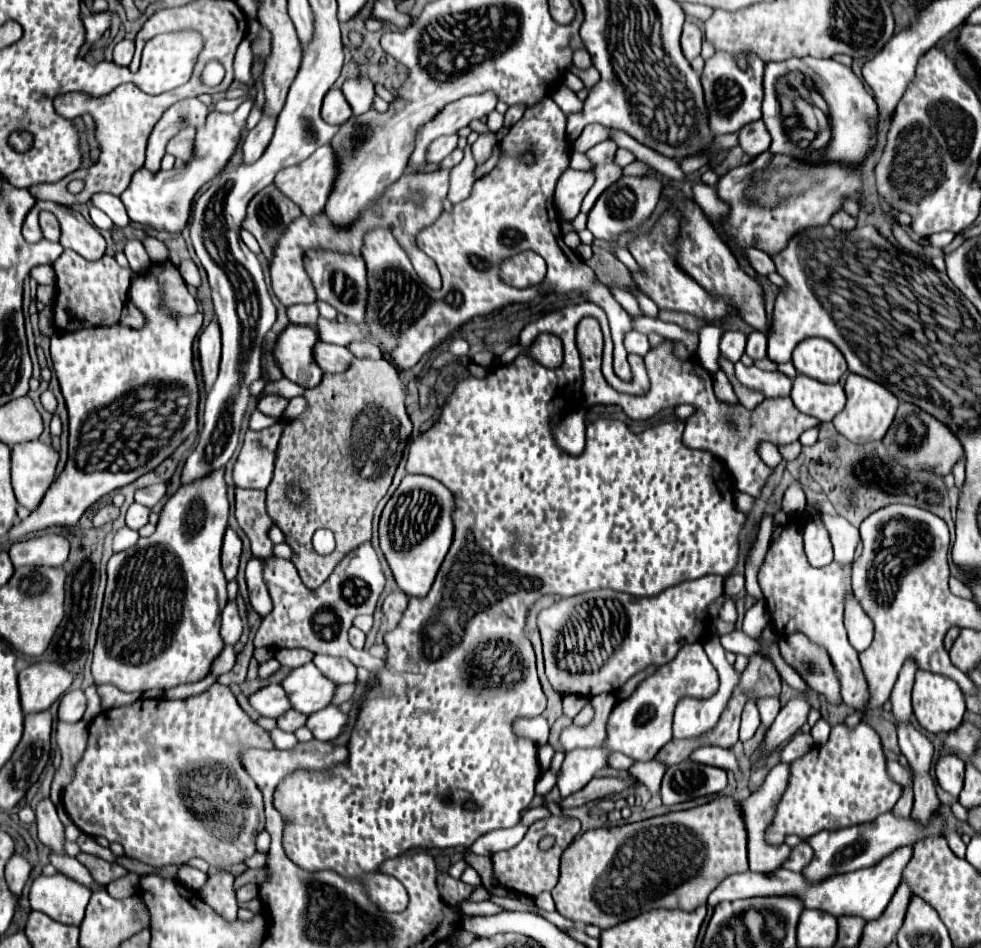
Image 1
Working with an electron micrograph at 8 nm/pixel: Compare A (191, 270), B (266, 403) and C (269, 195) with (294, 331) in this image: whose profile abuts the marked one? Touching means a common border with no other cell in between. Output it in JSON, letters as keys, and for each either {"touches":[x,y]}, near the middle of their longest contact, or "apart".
{"A":"apart","B":"apart","C":"apart"}

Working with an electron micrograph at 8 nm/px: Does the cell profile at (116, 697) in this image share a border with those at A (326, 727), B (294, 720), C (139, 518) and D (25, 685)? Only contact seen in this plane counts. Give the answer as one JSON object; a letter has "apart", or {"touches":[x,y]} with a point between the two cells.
{"A":"apart","B":"apart","C":"apart","D":"apart"}

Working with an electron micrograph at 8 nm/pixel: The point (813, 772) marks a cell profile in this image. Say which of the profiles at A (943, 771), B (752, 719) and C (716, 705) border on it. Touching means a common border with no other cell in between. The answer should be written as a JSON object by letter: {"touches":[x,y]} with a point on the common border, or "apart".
{"A":"apart","B":"apart","C":"apart"}

